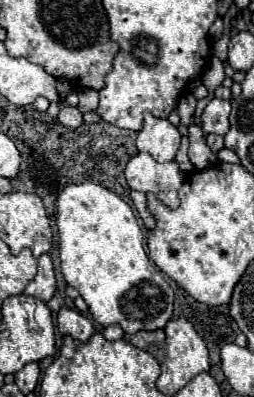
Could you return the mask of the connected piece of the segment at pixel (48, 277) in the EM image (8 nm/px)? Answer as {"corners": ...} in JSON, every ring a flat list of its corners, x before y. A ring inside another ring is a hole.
{"corners":[[40,255,38,257,38,273,36,277,26,285,24,295,36,297,44,303,48,303,52,299,56,291,56,279,54,279,54,269,52,269,52,261,48,255]]}

